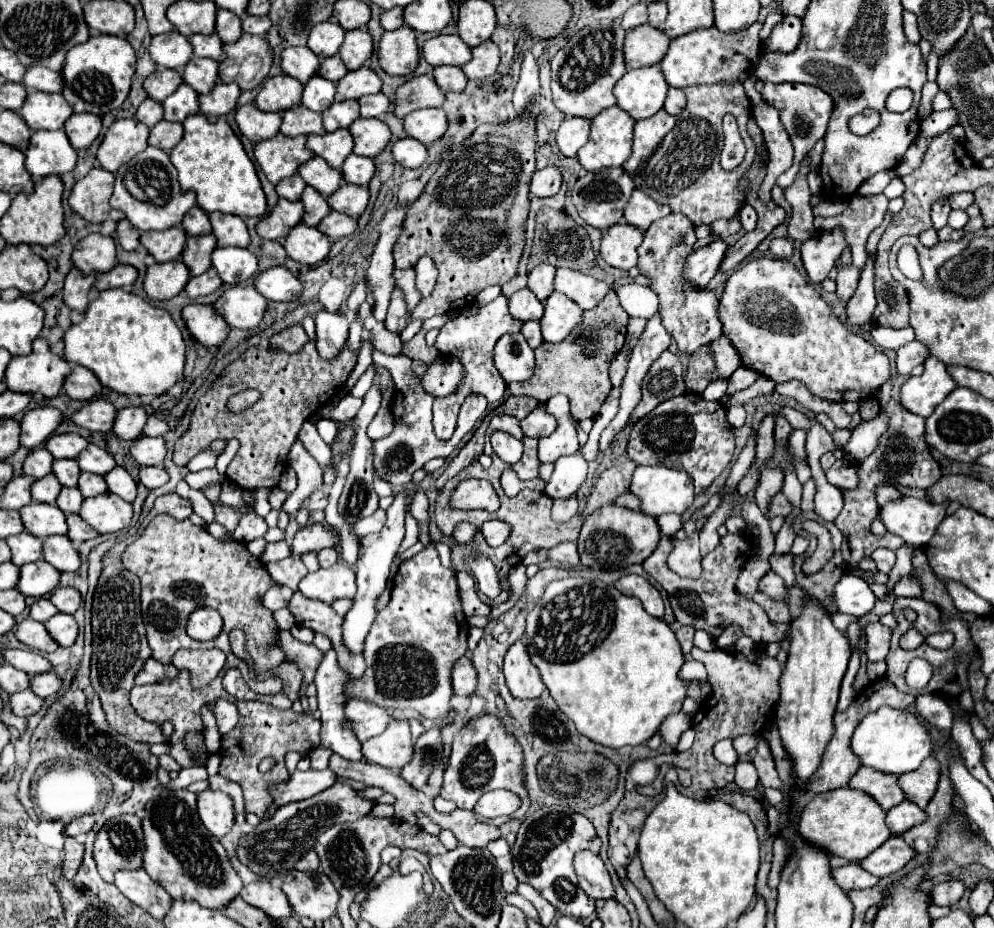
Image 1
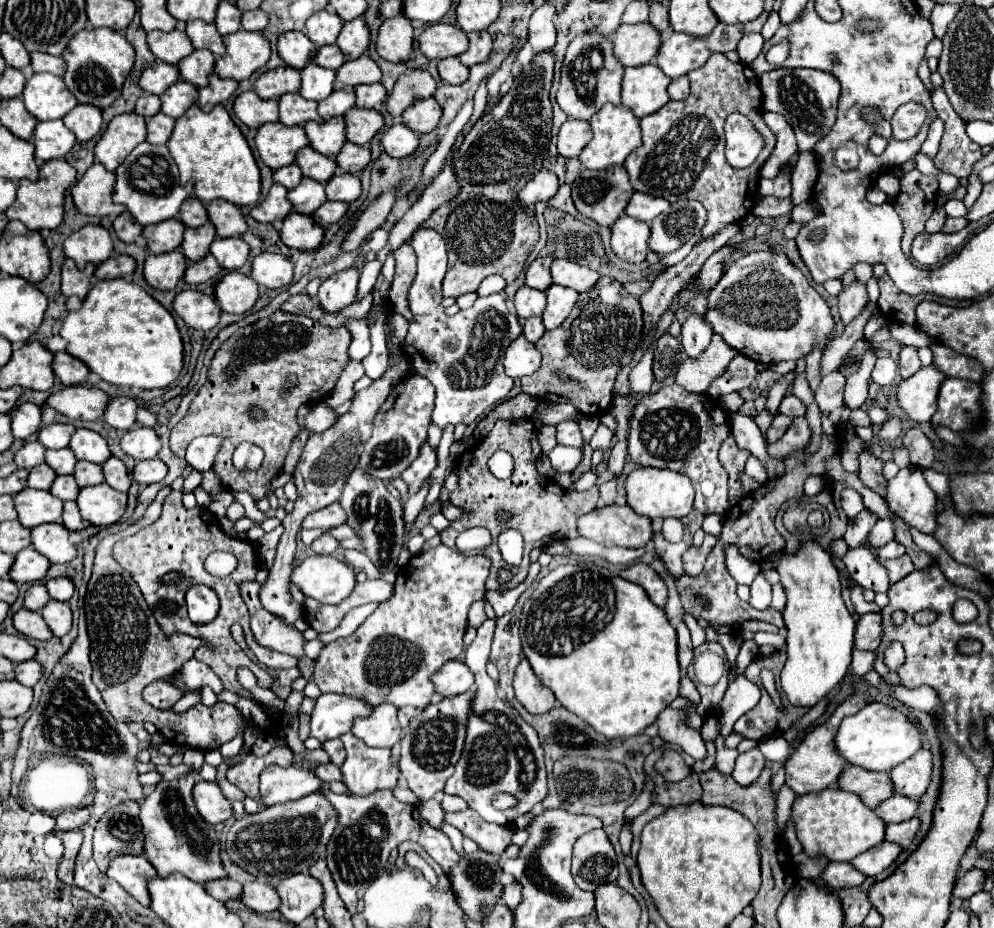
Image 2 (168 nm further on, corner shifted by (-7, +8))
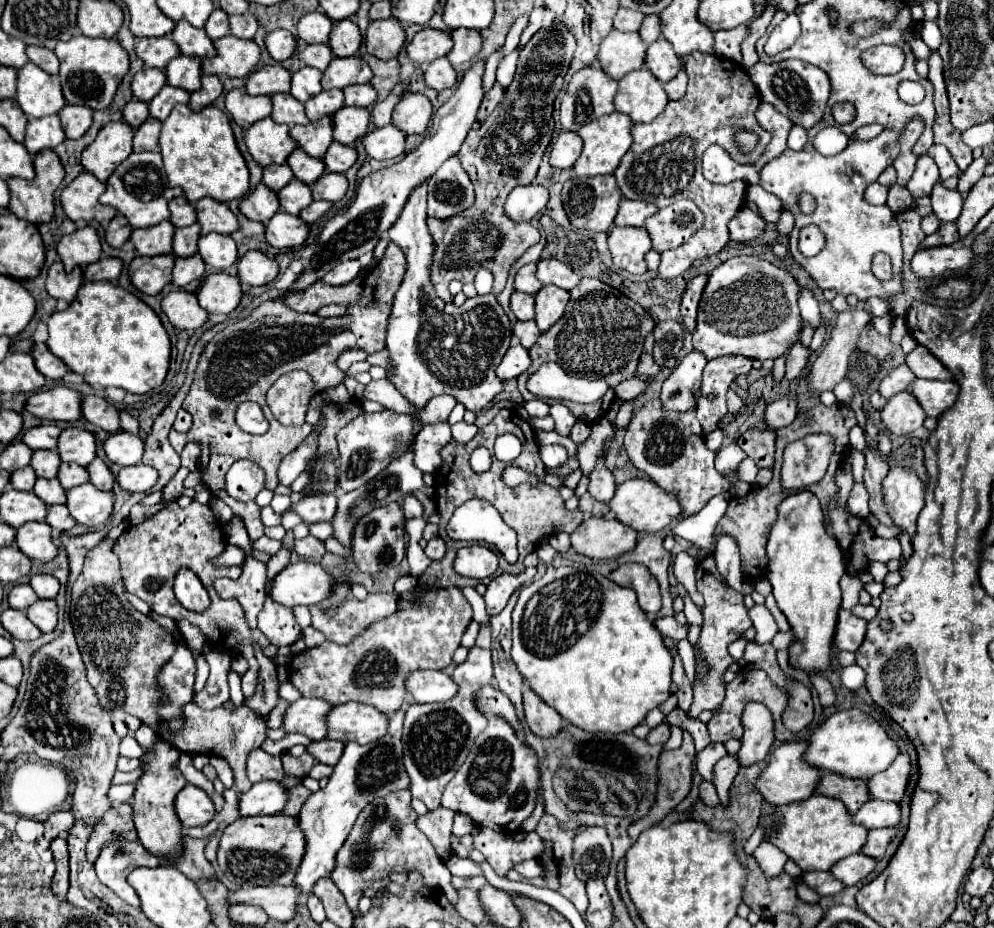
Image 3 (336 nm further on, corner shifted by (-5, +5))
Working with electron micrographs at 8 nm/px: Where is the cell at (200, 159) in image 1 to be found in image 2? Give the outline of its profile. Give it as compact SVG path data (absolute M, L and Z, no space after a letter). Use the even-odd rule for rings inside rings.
M196 104L190 106L184 116L176 120L168 150L180 170L180 184L192 182L194 194L202 204L208 204L214 198L224 198L236 206L258 202L260 170L246 138L222 104L214 106L210 112L202 112Z

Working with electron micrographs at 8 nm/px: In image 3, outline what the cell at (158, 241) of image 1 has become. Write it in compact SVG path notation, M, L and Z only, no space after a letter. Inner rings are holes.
M170 221L158 223L154 227L144 227L144 229L134 229L130 241L136 247L138 255L166 255L172 251L172 239L174 239L176 227Z

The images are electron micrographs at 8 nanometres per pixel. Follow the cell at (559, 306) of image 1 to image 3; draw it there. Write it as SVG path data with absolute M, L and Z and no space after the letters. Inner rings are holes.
M544 285L536 295L536 325L540 331L548 331L564 313L570 301L570 293L556 285Z

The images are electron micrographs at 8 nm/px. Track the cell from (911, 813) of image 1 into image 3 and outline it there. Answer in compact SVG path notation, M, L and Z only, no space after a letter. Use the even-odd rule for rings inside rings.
M870 799L856 815L852 815L852 819L868 829L896 827L900 823L900 807L892 801Z

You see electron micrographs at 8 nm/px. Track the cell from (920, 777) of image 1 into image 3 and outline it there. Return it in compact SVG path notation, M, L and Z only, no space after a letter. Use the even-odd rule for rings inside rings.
M908 753L898 755L896 761L892 763L892 767L888 767L880 775L868 779L870 795L876 797L876 799L900 803L904 799L904 795L906 795L910 773L912 773L910 755Z

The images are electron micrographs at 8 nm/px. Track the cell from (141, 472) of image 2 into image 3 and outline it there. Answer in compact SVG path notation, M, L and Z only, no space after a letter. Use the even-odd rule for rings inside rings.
M132 465L132 467L122 467L118 477L116 477L116 483L128 491L128 493L136 493L136 491L148 491L156 485L158 481L158 471L150 465Z

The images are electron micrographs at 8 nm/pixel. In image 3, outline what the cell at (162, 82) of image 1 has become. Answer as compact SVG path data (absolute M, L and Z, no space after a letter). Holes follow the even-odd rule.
M144 67L140 69L132 79L132 93L140 101L150 101L158 95L158 91L166 85L164 71L156 71L156 67Z

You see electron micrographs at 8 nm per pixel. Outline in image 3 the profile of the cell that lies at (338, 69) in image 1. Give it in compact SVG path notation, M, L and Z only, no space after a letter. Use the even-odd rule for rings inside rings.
M306 45L298 57L302 57L302 61L308 67L316 67L320 71L326 71L328 63L334 59L334 53L328 45Z

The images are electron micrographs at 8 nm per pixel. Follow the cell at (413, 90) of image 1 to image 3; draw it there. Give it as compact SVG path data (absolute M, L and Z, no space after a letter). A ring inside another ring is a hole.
M390 93L384 101L376 103L372 107L372 121L376 123L376 127L384 127L390 125L392 121L392 111L396 107L396 103L402 99L402 93Z

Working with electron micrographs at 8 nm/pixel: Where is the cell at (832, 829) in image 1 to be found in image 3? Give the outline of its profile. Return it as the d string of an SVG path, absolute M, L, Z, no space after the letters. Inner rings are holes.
M814 793L806 801L796 801L790 805L776 807L770 817L762 817L766 835L764 839L778 845L790 859L794 859L802 871L830 871L840 859L860 853L866 845L868 829L856 825L852 815L840 803L840 799L824 797Z

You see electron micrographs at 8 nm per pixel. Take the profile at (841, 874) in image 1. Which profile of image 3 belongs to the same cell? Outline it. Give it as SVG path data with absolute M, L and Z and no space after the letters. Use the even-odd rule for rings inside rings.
M808 871L808 873L802 875L802 879L818 895L836 895L842 889L846 889L846 885L840 883L838 879L834 879L830 871Z

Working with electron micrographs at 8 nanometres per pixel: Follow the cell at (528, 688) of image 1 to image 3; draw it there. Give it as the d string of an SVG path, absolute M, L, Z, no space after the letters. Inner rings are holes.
M530 687L524 689L524 713L534 735L556 735L556 731L560 731L560 727L564 725L562 717L550 705L546 705Z

